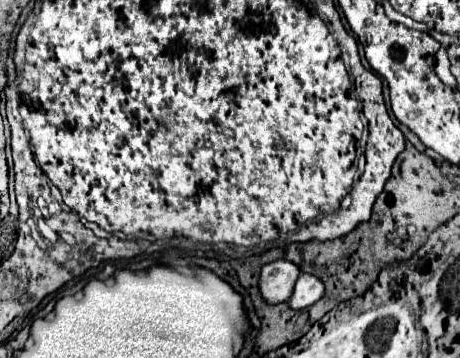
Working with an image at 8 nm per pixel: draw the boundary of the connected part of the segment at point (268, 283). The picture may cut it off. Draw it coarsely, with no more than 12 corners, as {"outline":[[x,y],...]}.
{"outline":[[288,259],[262,267],[260,291],[268,303],[288,301],[300,267]]}

